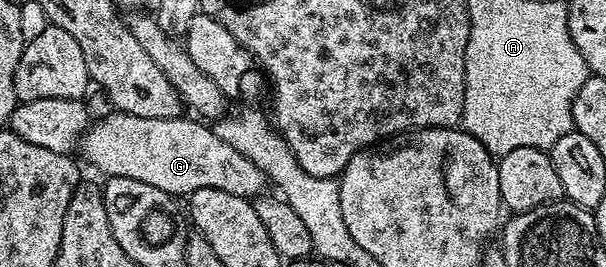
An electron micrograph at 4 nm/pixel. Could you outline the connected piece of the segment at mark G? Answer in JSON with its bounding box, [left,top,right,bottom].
[81,110,269,198]

